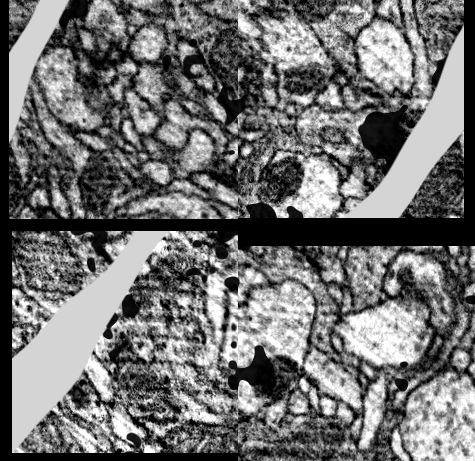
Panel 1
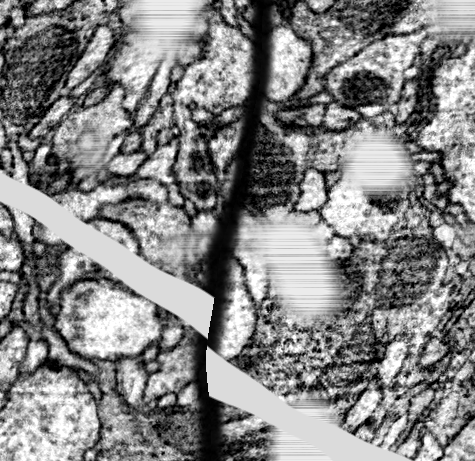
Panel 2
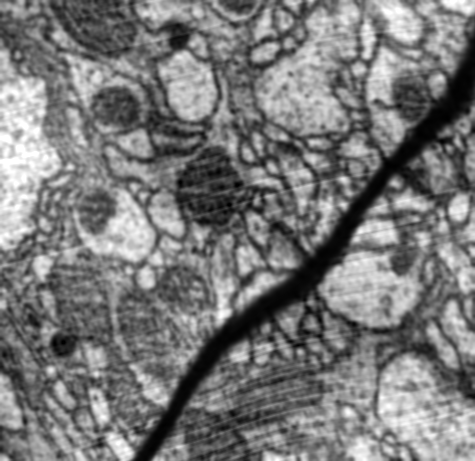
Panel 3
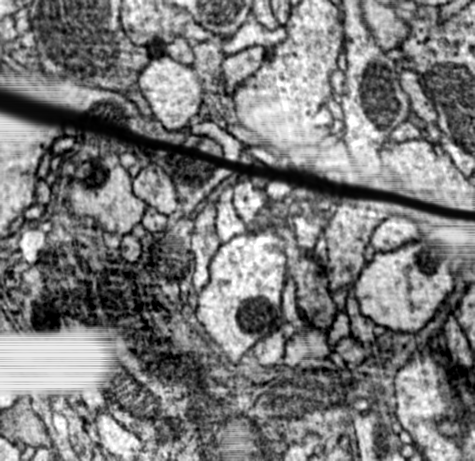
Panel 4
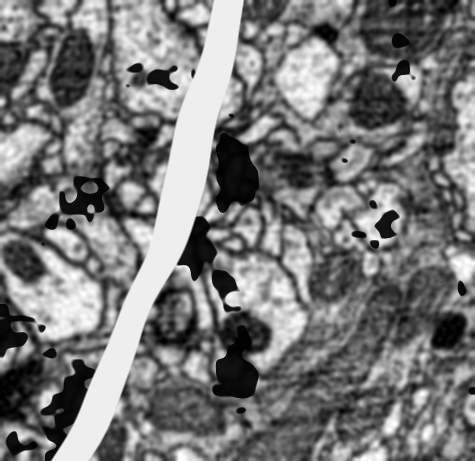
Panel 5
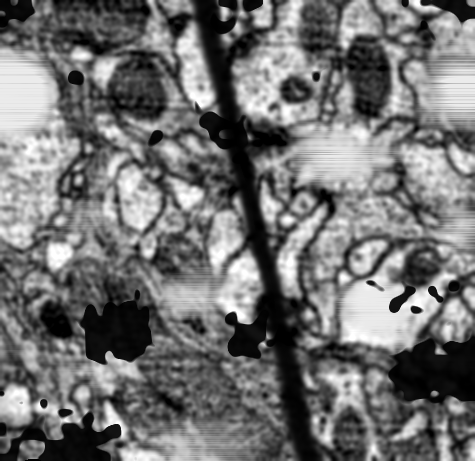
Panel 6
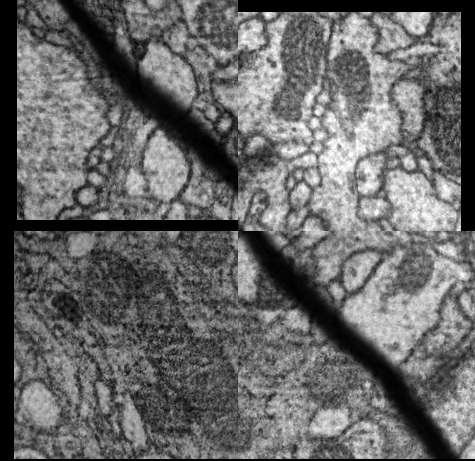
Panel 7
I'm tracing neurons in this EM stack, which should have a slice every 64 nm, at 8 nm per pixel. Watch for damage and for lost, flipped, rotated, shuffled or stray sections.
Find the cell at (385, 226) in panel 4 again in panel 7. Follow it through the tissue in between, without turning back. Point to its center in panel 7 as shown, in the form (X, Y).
(357, 270)

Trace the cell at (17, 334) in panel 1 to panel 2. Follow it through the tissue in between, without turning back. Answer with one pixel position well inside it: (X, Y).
(436, 350)

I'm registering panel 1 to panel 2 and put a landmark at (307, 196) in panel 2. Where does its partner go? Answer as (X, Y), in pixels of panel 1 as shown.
(362, 182)

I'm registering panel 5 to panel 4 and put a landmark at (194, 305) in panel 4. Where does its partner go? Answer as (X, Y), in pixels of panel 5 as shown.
(312, 327)

